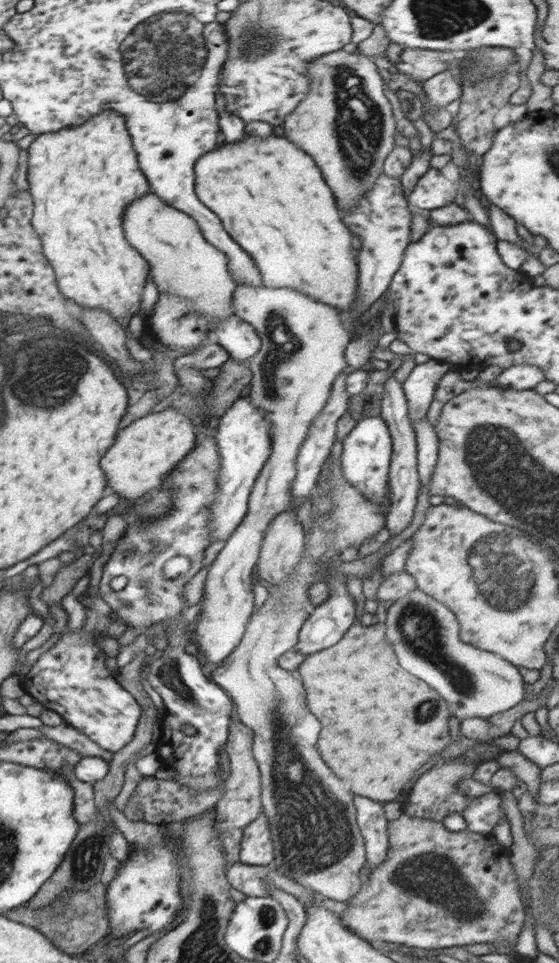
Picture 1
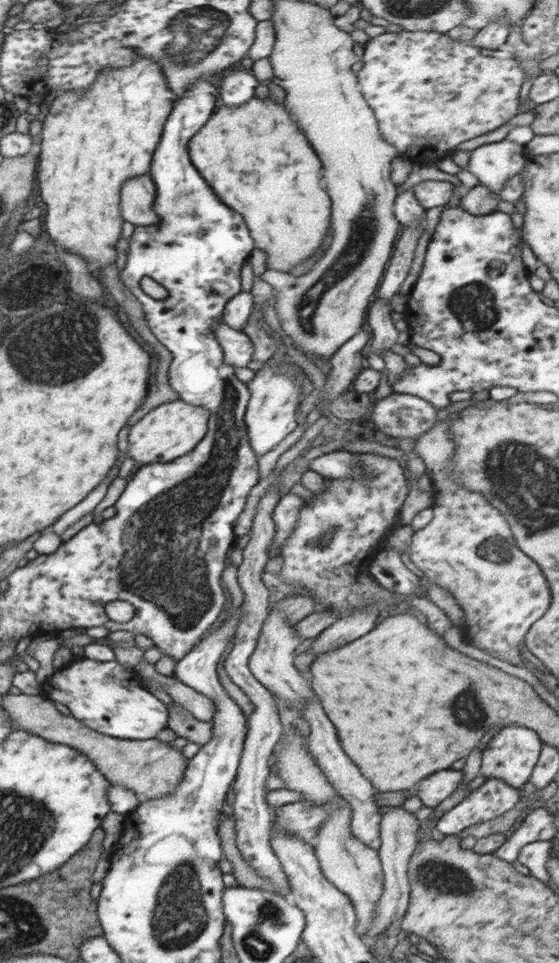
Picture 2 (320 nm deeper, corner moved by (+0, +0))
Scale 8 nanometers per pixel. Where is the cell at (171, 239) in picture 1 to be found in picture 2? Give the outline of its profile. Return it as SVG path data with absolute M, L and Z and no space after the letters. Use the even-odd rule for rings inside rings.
M150 172L126 180L122 186L122 202L120 202L123 219L136 227L157 225L160 217L153 208L156 193L156 185Z

